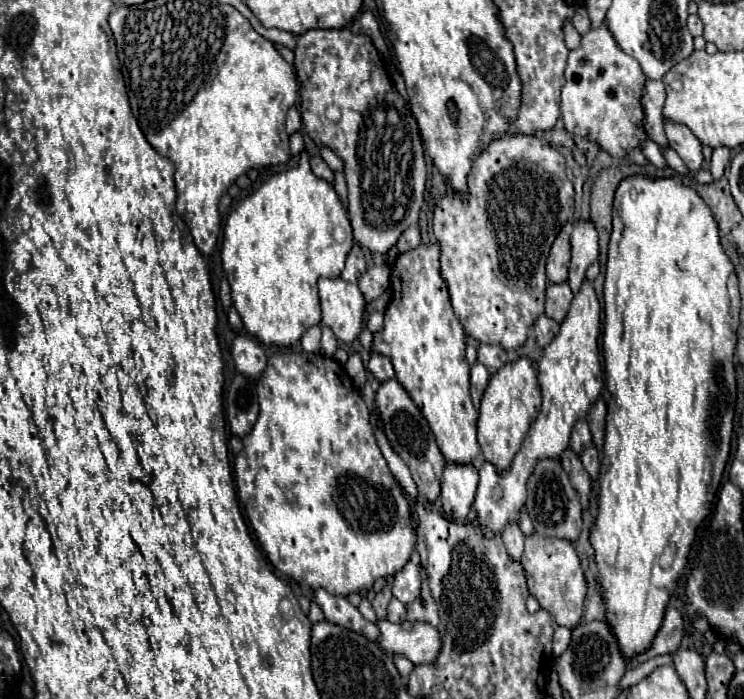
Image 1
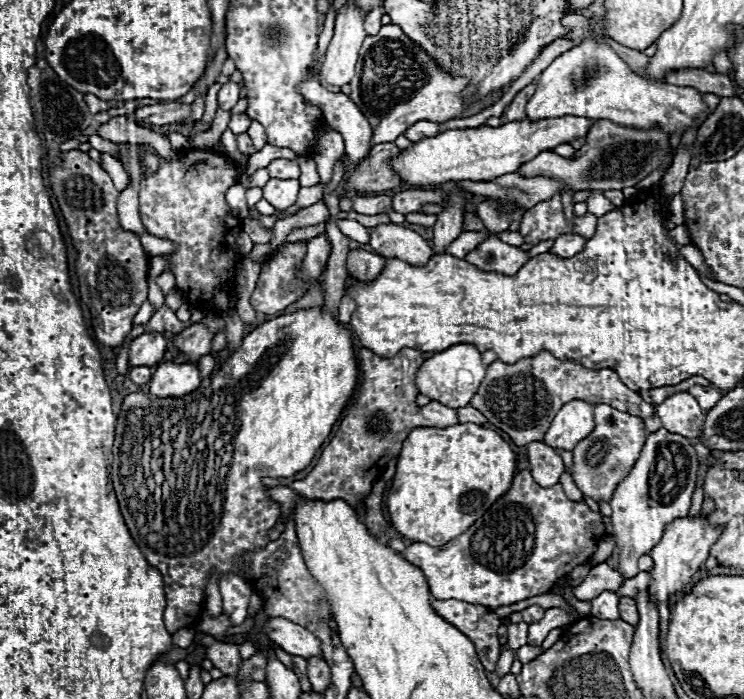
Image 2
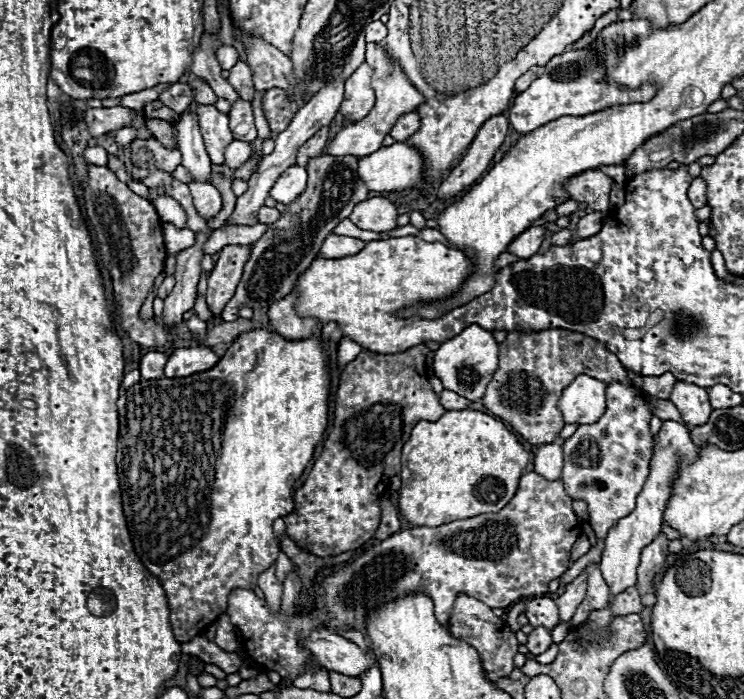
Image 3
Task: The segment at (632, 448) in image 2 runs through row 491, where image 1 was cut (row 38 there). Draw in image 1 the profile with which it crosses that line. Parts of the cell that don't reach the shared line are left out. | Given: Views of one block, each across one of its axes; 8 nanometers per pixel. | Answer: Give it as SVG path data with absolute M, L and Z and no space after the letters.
M602 22L598 28L590 28L590 32L582 36L580 46L576 50L570 50L564 78L566 78L566 84L562 88L560 110L562 110L562 120L566 126L566 132L570 132L572 136L594 140L612 158L628 156L632 150L644 146L648 136L642 126L644 124L644 108L640 104L640 98L642 98L646 76L644 76L638 60L618 48L606 22Z

